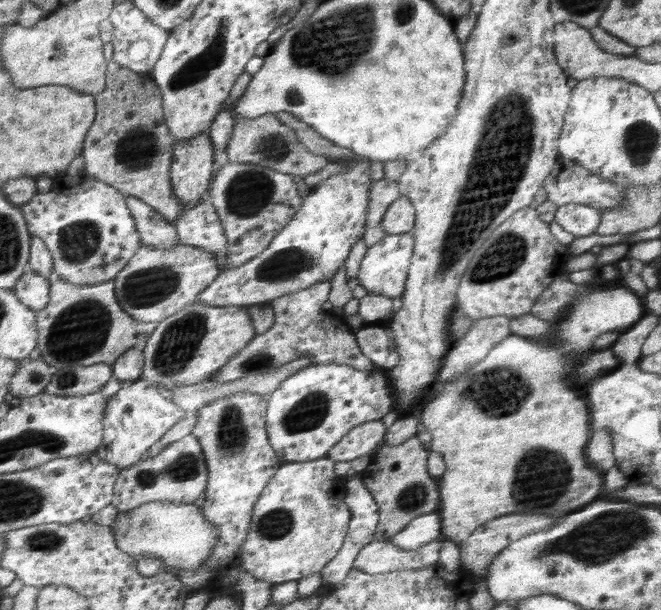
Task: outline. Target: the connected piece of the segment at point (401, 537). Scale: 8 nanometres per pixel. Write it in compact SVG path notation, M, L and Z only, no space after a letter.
M438 511L419 516L411 520L398 534L388 538L404 551L416 550L422 545L441 536L441 516Z

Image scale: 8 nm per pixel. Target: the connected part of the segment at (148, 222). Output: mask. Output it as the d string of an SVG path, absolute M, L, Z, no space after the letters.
M127 196L127 208L131 210L138 225L142 246L169 250L180 242L175 225L168 222L162 214L155 212L146 202Z

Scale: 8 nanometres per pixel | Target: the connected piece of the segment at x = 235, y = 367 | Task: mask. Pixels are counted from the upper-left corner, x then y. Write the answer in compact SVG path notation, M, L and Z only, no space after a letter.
M324 280L302 291L284 295L269 302L276 317L272 328L268 328L262 334L257 334L239 354L228 359L228 363L216 371L214 379L220 382L230 382L242 379L248 374L261 375L282 367L295 358L304 357L304 355L312 358L312 365L342 363L360 369L360 371L370 371L378 367L361 348L358 348L359 344L356 344L354 334L350 332L348 326L332 328L330 324L322 324L326 318L322 312L322 304L328 298L330 281L332 280Z

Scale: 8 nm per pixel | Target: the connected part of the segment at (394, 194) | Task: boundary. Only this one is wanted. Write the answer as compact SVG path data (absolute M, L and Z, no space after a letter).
M385 178L372 183L368 198L366 228L374 228L383 223L383 217L393 203L401 198L400 183Z

